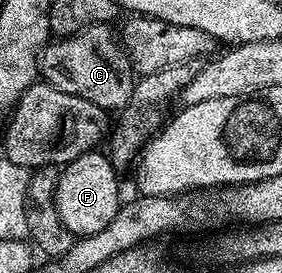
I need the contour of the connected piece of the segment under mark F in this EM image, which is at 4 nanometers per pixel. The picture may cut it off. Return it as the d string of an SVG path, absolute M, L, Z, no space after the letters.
M99 152L82 153L80 157L71 161L70 164L62 166L59 174L59 182L57 183L55 193L56 209L60 213L61 223L76 238L88 237L97 231L102 231L113 219L113 215L117 215L121 204L121 198L119 198L120 174L115 166L111 164L110 156L106 152Z

